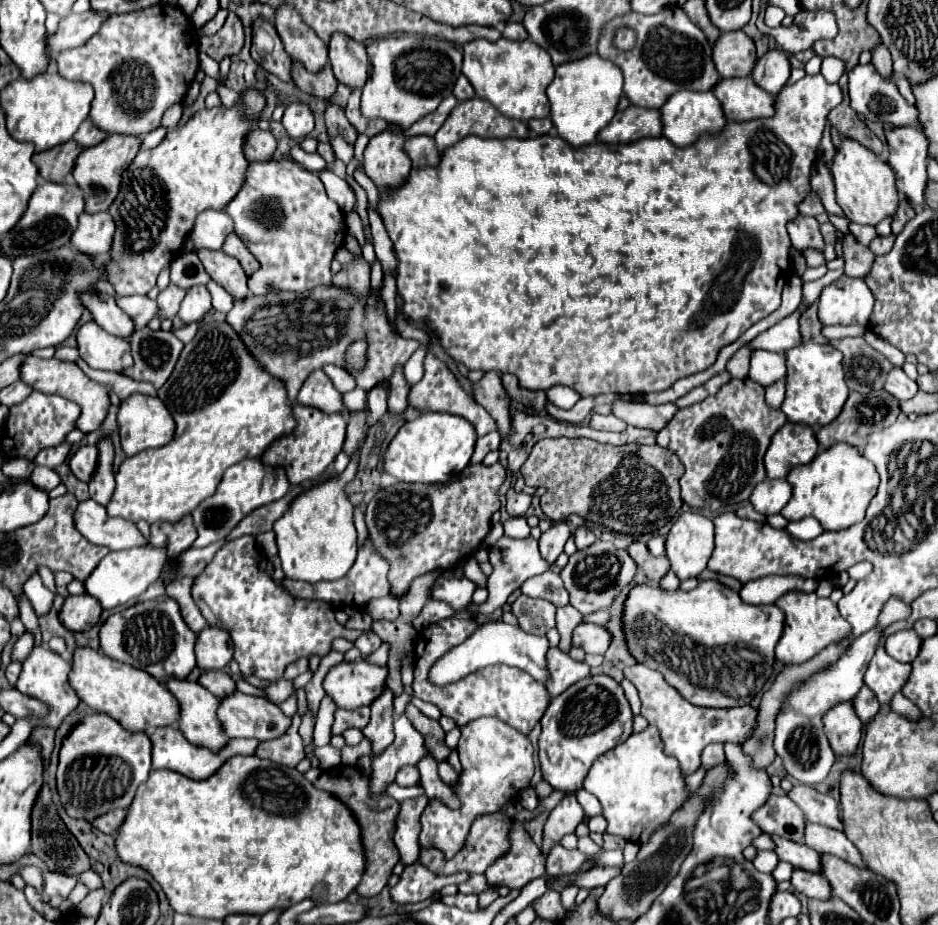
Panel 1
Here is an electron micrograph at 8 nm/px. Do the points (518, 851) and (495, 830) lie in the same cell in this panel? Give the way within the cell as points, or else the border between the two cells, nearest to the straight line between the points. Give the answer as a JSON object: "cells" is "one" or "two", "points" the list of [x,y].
{"cells":"two","points":[[484,874],[485,870],[509,849],[510,844],[507,834],[509,833],[512,819]]}

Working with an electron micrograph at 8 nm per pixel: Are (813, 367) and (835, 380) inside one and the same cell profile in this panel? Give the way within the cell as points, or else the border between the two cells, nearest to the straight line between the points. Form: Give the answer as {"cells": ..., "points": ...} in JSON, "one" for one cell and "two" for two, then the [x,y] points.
{"cells":"one","points":[[824,373]]}

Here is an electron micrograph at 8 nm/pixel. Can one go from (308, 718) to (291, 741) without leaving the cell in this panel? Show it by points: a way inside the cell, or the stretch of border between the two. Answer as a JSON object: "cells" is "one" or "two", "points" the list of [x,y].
{"cells":"two","points":[[302,717],[302,723],[298,729],[298,733],[302,737],[303,747]]}

